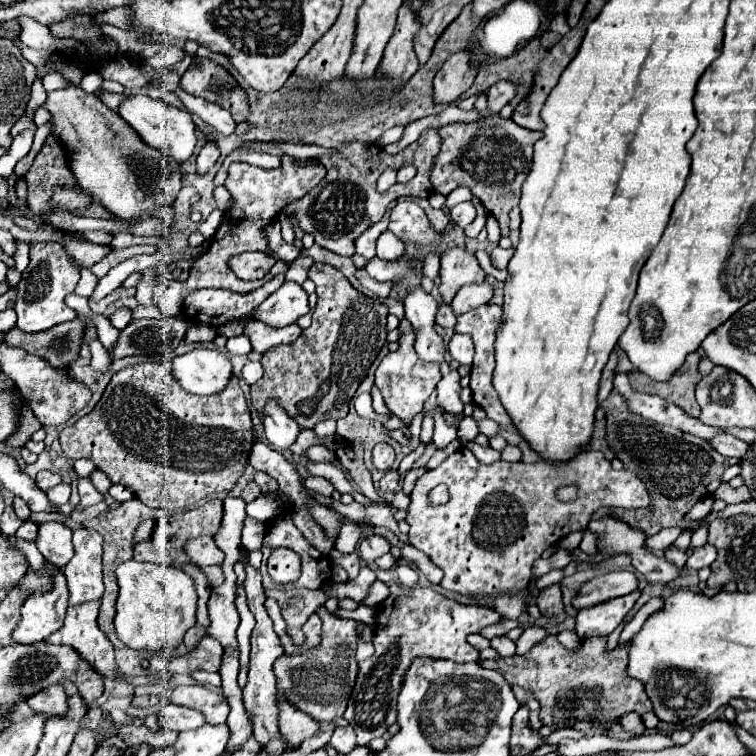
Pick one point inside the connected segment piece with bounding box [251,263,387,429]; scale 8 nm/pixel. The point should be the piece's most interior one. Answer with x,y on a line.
314,378

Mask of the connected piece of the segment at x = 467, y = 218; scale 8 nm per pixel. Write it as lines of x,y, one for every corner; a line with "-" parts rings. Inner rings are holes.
463,201
463,203
459,203
459,205
455,205
455,207
449,209
449,217
461,229
465,229
475,219
475,205
471,201

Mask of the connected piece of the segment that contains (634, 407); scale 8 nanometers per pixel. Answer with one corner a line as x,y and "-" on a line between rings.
625,373
615,375
613,387
615,387
615,391
619,391
625,397
629,411
633,415
643,417
643,419
651,419
655,423
675,427
679,431
691,433
691,435
701,437
701,439
711,439
711,437
717,437
719,433
725,431
721,427
711,427
711,425
701,423
697,417
687,415
679,405
675,405
659,395
647,395
647,393
633,391
631,385
625,381

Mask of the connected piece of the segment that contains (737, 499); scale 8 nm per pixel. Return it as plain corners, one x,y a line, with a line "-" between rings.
723,483
723,485
719,485
719,489
715,491
715,497
717,497
717,499
723,499
725,503
741,503
741,501
747,501
747,499
751,497
751,493
749,493
749,487
747,487
747,485
739,487
739,489
733,489
731,485

